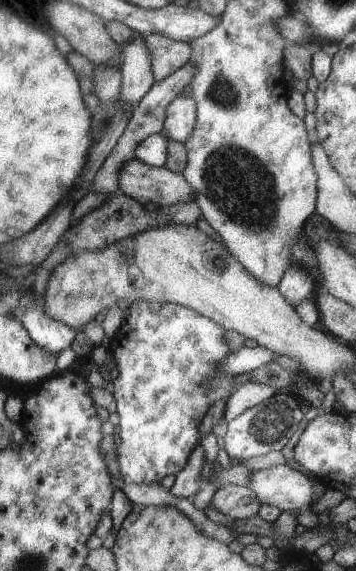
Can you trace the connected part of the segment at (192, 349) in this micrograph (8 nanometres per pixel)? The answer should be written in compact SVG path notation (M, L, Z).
M131 301L129 306L126 306L123 310L121 325L111 338L108 348L118 369L118 377L113 380L110 388L115 396L116 404L118 404L117 412L120 417L118 424L120 426L120 439L117 448L119 472L115 477L118 483L158 483L165 476L178 474L186 466L192 451L202 444L205 436L212 433L214 425L218 424L222 418L225 418L226 403L232 396L232 393L240 386L234 383L232 375L223 375L223 372L219 369L230 354L230 351L232 351L227 343L225 332L225 328L221 324L216 324L213 320L198 314L195 310L174 303Z

